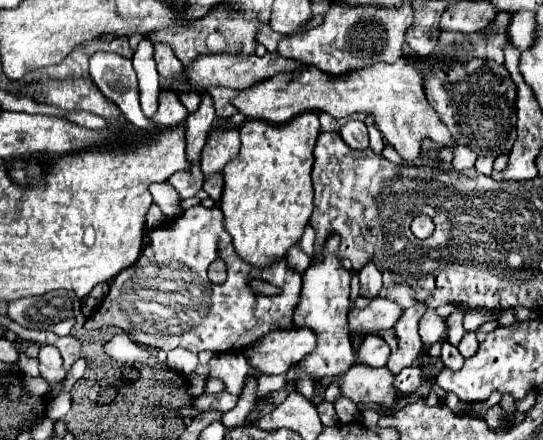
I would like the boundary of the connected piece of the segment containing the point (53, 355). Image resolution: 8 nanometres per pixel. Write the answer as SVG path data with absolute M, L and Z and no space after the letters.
M42 344L38 352L38 362L42 366L42 378L48 380L50 384L56 384L66 378L66 372L62 366L62 354L56 346Z

